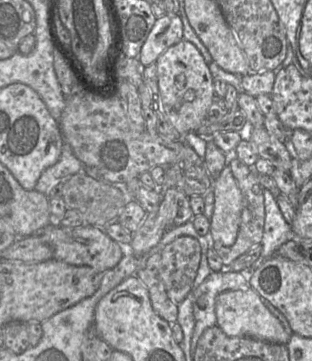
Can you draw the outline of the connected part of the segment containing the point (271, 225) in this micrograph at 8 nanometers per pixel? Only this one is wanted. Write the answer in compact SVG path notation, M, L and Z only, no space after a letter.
M264 190L265 222L261 241L263 262L273 257L277 250L286 242L294 239L290 225L284 219L275 197Z

